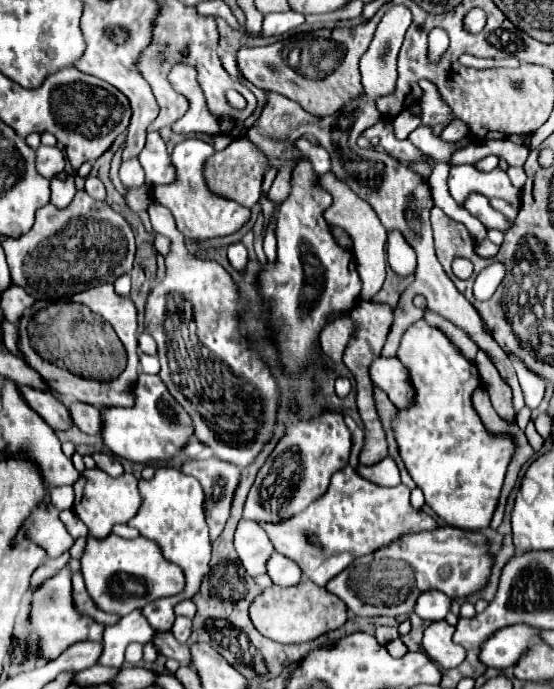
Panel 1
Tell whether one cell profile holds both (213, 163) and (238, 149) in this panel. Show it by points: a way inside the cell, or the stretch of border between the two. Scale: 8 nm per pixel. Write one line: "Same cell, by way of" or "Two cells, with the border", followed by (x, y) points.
Same cell, by way of (225, 154)

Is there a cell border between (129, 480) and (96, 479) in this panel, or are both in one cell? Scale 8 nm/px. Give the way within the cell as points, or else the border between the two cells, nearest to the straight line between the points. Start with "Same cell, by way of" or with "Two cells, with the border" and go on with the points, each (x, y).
Same cell, by way of (125, 480)

